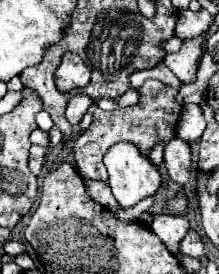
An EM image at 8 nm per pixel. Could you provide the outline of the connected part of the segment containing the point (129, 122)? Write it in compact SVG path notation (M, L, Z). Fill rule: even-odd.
M146 80L138 88L138 94L140 94L140 102L134 106L118 108L114 112L104 112L100 108L96 108L88 130L84 130L78 136L78 140L74 140L72 150L74 150L76 168L84 178L108 181L108 173L102 164L102 158L104 158L106 150L116 142L132 142L132 144L136 144L143 156L148 157L154 144L158 144L158 142L166 144L176 134L176 122L182 112L182 106L176 102L178 92L174 88L164 86L158 80Z

